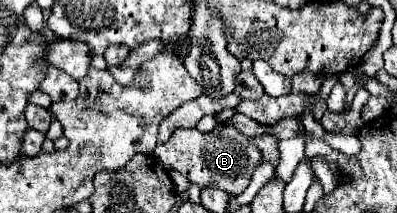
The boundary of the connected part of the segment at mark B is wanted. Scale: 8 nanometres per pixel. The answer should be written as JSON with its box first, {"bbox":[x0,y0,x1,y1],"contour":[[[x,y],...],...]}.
{"bbox":[155,126,261,196],"contour":[[[233,126],[217,128],[207,134],[199,132],[197,128],[179,128],[171,136],[171,140],[155,148],[155,156],[161,160],[163,166],[179,170],[199,188],[217,186],[229,196],[239,196],[249,186],[253,170],[261,164],[261,152],[257,152],[257,148],[249,144],[249,138],[237,132]]]}

